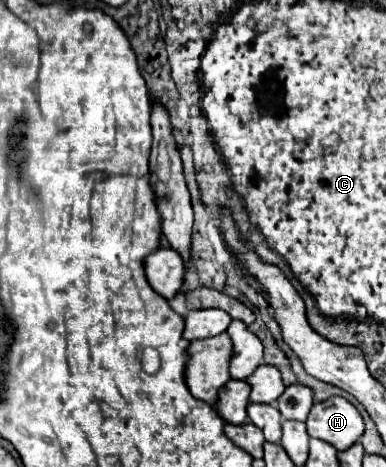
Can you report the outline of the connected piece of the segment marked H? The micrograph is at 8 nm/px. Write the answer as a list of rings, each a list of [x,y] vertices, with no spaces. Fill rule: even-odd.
[[[330,397],[312,407],[306,429],[310,437],[334,445],[336,451],[344,451],[364,433],[364,421],[350,401],[344,397]]]

